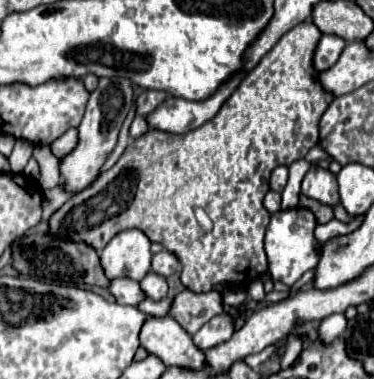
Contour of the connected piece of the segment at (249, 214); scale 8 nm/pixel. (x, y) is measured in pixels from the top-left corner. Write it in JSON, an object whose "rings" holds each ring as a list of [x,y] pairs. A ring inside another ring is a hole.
{"rings":[[[307,20],[307,22],[301,22],[297,24],[293,30],[289,30],[263,58],[261,62],[243,78],[243,82],[237,86],[237,90],[229,96],[229,100],[221,106],[221,110],[217,112],[217,116],[209,122],[205,122],[203,126],[191,130],[191,132],[185,132],[185,134],[165,134],[165,132],[159,132],[159,130],[149,130],[147,134],[135,138],[127,150],[123,152],[123,156],[117,160],[117,164],[109,170],[105,170],[93,186],[89,186],[89,190],[83,190],[81,194],[75,194],[71,200],[67,200],[49,220],[49,232],[51,234],[61,234],[63,238],[69,238],[69,240],[83,240],[83,242],[89,242],[89,246],[93,246],[95,250],[101,250],[117,232],[123,232],[127,228],[139,228],[147,234],[147,238],[151,242],[159,242],[163,244],[169,252],[173,252],[179,262],[181,262],[181,284],[189,290],[193,290],[195,294],[201,294],[201,292],[209,292],[213,290],[215,286],[237,286],[237,288],[243,288],[247,286],[251,280],[257,280],[261,278],[265,272],[267,272],[267,256],[265,256],[265,250],[263,250],[263,236],[265,236],[265,226],[269,224],[269,218],[271,214],[265,210],[263,206],[263,198],[265,194],[269,192],[269,176],[273,172],[273,168],[277,166],[289,166],[291,162],[303,158],[303,146],[305,146],[305,152],[309,152],[315,144],[317,144],[317,138],[319,138],[319,118],[321,114],[325,112],[325,106],[329,106],[329,102],[333,100],[331,94],[325,94],[325,90],[321,90],[321,84],[317,82],[317,70],[313,70],[313,64],[311,64],[311,58],[313,58],[313,50],[317,46],[321,38],[321,32]],[[195,208],[203,208],[207,212],[207,216],[211,218],[213,222],[213,228],[209,232],[201,230],[201,226],[197,224],[197,218],[195,218]]]}

